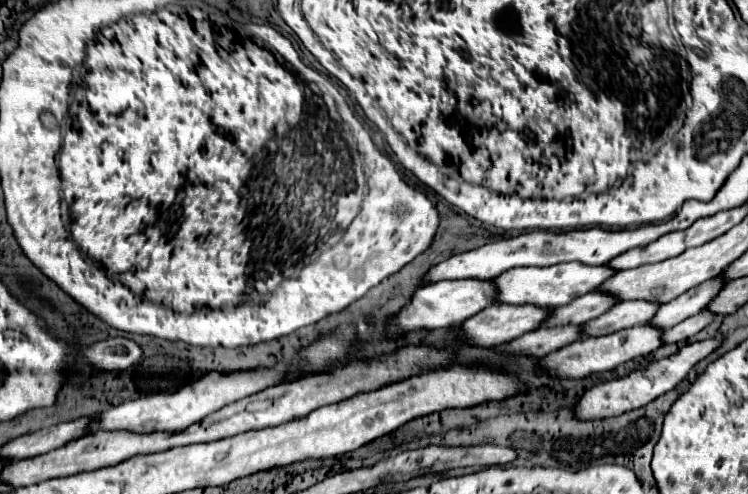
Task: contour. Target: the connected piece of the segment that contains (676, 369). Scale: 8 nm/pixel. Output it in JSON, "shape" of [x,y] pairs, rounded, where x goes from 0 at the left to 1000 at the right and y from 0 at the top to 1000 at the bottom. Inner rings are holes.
{"shape":[[[955,682],[955,686],[941,686],[941,690],[933,690],[933,694],[922,694],[922,698],[914,698],[906,715],[890,723],[890,727],[882,727],[882,731],[872,731],[864,747],[853,747],[853,751],[845,751],[842,759],[832,763],[832,767],[818,767],[818,771],[810,771],[810,775],[802,775],[802,779],[794,779],[789,791],[781,796],[781,804],[773,812],[767,836],[773,848],[799,848],[799,844],[824,844],[824,840],[832,840],[837,832],[845,832],[845,828],[853,828],[864,816],[869,816],[872,808],[882,804],[885,796],[901,787],[914,763],[917,755],[941,723],[947,723],[952,711],[957,711],[960,702],[965,698],[965,686]]]}

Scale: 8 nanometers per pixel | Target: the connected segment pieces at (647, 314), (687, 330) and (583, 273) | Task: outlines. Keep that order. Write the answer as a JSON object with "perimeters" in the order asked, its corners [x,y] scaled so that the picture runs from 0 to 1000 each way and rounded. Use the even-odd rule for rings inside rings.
{"perimeters":[[[[832,609],[805,642],[797,642],[783,654],[783,678],[802,682],[856,654],[866,654],[877,638],[880,621],[882,617],[877,609]]],[[[941,626],[939,634],[933,634],[933,638],[928,638],[928,642],[920,642],[917,650],[912,650],[912,654],[890,666],[888,690],[890,690],[890,694],[917,690],[917,686],[922,686],[925,678],[930,678],[933,670],[939,670],[944,658],[949,658],[955,646],[957,646],[957,638],[949,634],[947,626]]],[[[749,532],[738,540],[693,540],[682,545],[679,553],[666,557],[660,569],[666,577],[666,609],[668,613],[684,613],[684,617],[730,617],[730,621],[751,621],[762,613],[770,601],[778,601],[797,581],[805,577],[805,569],[821,561],[826,549],[821,549],[813,536],[773,536],[767,532]]]]}

